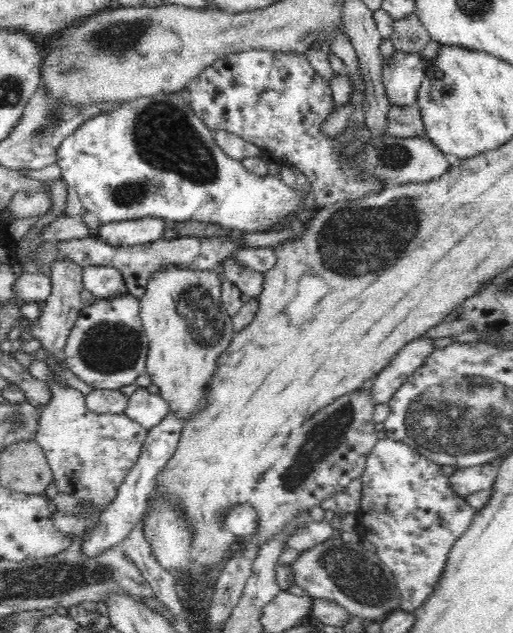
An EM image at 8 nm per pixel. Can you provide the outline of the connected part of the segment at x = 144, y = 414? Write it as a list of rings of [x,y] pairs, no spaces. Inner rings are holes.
[[[139,387],[129,396],[126,416],[140,424],[146,431],[154,429],[170,412],[168,402],[158,394],[151,394],[146,387]]]

